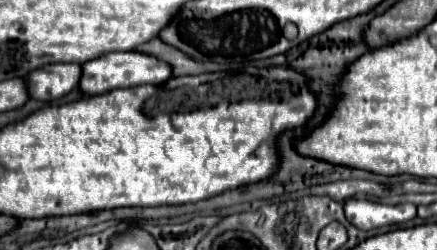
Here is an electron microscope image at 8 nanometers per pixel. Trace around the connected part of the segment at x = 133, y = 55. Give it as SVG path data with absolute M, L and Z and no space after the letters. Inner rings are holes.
M126 51L126 53L110 53L110 55L100 55L98 59L92 59L90 63L82 65L82 77L78 83L78 89L84 95L100 95L112 89L120 89L120 87L138 87L138 85L162 85L170 79L172 71L170 65L166 65L164 61L144 55L144 53L136 53L136 51Z

